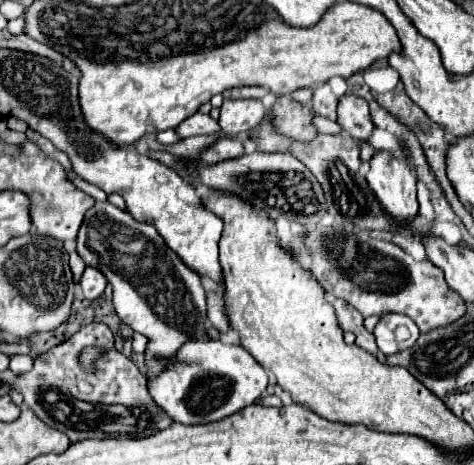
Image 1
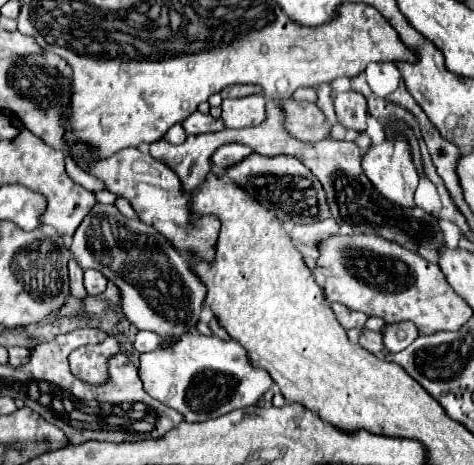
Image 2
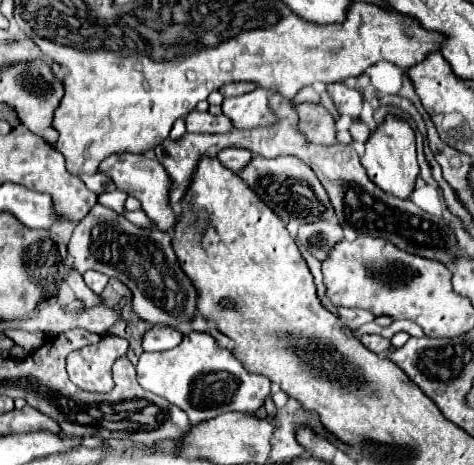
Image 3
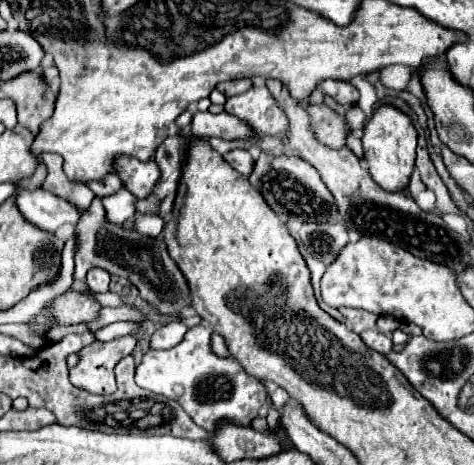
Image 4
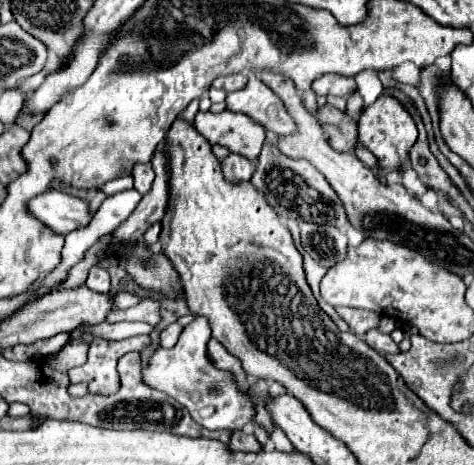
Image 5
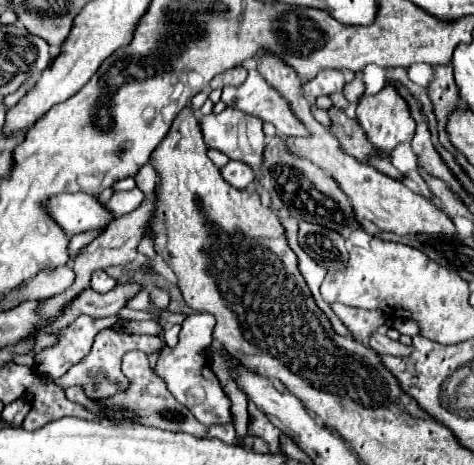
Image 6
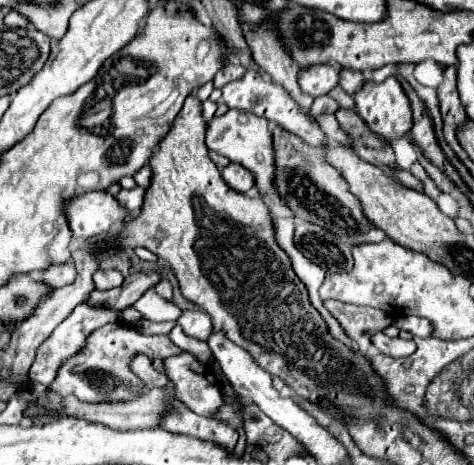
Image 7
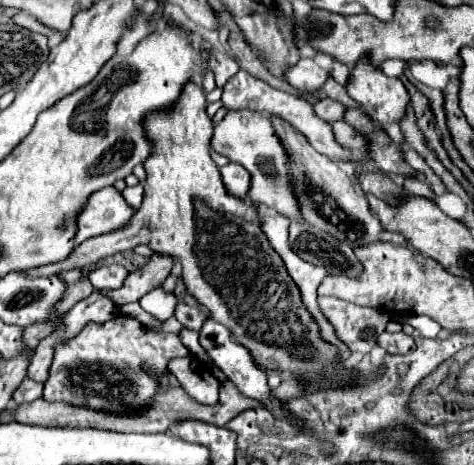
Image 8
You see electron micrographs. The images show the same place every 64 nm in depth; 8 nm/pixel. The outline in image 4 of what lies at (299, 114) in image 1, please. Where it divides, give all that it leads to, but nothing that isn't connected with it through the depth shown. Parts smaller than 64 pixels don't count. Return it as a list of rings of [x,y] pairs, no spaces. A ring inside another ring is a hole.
[[[310,104],[306,110],[308,110],[310,118],[312,118],[314,132],[316,132],[318,140],[322,144],[326,144],[330,148],[336,148],[336,150],[346,146],[346,138],[350,134],[350,128],[348,128],[344,116],[338,116],[326,104],[320,104],[320,106]]]

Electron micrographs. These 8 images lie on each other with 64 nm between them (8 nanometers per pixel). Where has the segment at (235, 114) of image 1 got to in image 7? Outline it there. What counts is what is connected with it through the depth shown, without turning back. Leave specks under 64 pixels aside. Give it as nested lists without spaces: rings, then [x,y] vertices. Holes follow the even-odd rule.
[[[248,70],[242,78],[226,84],[222,88],[222,102],[228,106],[228,108],[236,108],[236,110],[244,110],[244,112],[252,112],[256,116],[264,116],[272,122],[276,122],[278,126],[282,126],[284,130],[300,136],[304,142],[308,142],[310,146],[316,146],[316,148],[322,148],[324,144],[328,144],[326,140],[326,134],[322,132],[320,124],[316,118],[312,118],[308,112],[304,112],[300,108],[300,104],[296,104],[296,100],[292,100],[292,96],[280,86],[280,84],[274,84],[272,80],[256,74],[254,70]]]

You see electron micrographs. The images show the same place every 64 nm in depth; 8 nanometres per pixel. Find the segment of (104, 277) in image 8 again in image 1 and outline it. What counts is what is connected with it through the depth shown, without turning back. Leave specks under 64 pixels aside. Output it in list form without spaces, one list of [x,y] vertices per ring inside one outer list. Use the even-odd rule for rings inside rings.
[[[90,266],[84,270],[82,280],[80,280],[82,292],[84,292],[84,296],[90,298],[90,300],[98,298],[98,296],[104,292],[106,284],[108,284],[108,280],[104,278],[104,274],[102,274],[100,270],[96,270],[96,268],[90,268]]]

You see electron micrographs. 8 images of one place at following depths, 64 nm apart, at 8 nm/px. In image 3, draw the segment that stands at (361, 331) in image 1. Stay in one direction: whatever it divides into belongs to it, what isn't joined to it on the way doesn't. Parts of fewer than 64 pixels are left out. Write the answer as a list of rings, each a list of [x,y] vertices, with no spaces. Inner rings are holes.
[[[338,308],[338,314],[342,318],[342,322],[346,326],[350,326],[352,330],[358,330],[362,324],[372,322],[376,316],[368,310],[352,310],[352,308]],[[364,334],[360,338],[360,342],[366,348],[370,348],[372,352],[376,352],[376,354],[386,354],[390,350],[390,340],[384,338],[384,336],[380,336],[380,334]]]

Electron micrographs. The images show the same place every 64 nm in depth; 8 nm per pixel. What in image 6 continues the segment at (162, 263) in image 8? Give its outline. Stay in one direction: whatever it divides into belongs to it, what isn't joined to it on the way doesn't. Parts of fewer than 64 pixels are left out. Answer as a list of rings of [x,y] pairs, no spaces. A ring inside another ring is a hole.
[[[126,282],[126,284],[118,284],[114,290],[110,292],[96,292],[96,290],[86,290],[82,292],[68,308],[66,312],[52,324],[52,328],[48,332],[56,332],[58,328],[70,324],[78,314],[88,314],[94,318],[102,318],[102,316],[112,316],[118,314],[126,302],[130,298],[134,298],[138,292],[142,290],[142,284],[138,282]]]

